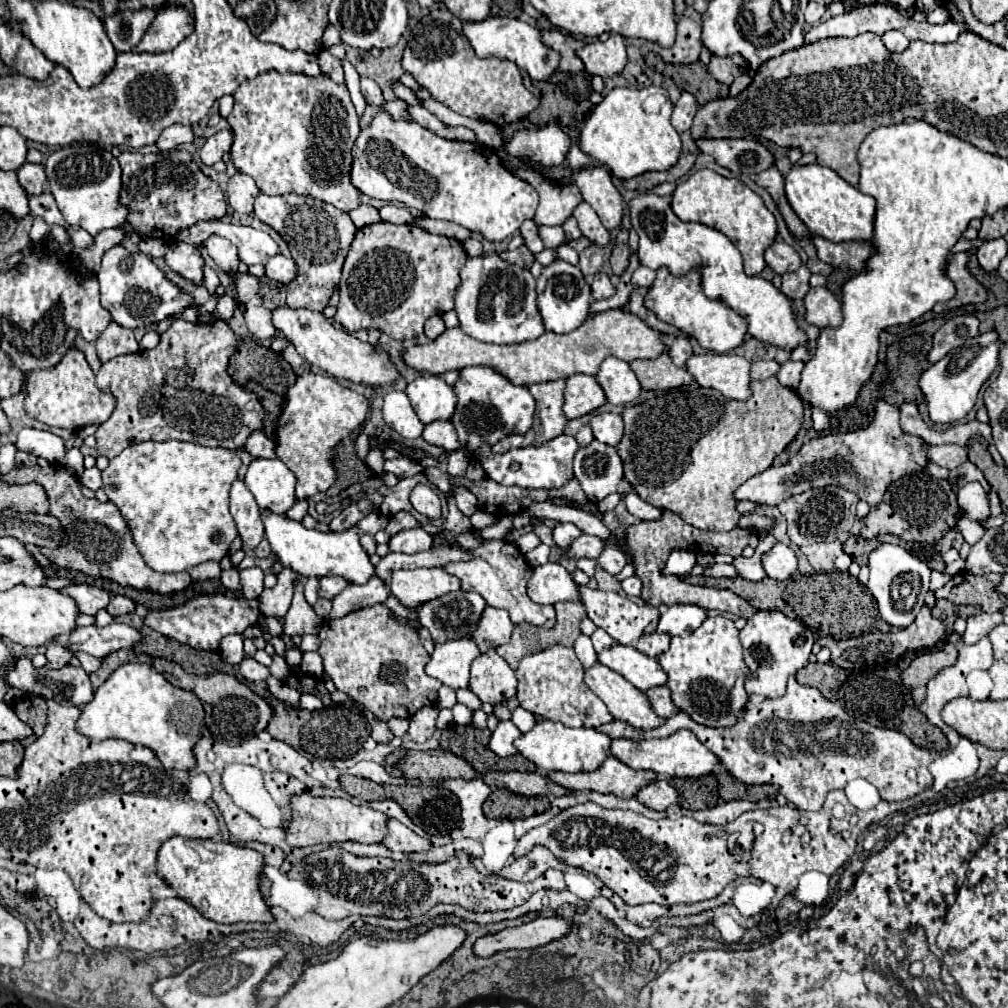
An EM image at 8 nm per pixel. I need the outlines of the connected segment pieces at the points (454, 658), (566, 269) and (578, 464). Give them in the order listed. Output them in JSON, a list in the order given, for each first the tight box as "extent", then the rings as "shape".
[{"extent":[426,638,480,690],"shape":[[[460,638],[434,646],[434,654],[426,666],[426,674],[440,680],[454,690],[468,688],[470,664],[480,656],[480,650],[472,638]]]},{"extent":[536,260,592,334],"shape":[[[562,260],[552,262],[550,266],[544,268],[542,276],[538,278],[536,292],[538,292],[538,308],[544,318],[546,330],[556,332],[556,334],[568,334],[576,330],[588,318],[592,294],[590,294],[590,286],[586,284],[582,272],[576,266]]]},{"extent":[574,440,624,504],"shape":[[[592,440],[590,446],[580,448],[574,456],[574,476],[586,498],[596,504],[608,494],[618,492],[624,478],[622,458],[614,446]]]}]

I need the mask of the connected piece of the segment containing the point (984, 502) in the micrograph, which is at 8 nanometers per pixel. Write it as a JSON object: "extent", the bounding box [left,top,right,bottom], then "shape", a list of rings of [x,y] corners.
{"extent":[958,482,990,522],"shape":[[[968,482],[958,490],[958,506],[968,520],[980,522],[990,516],[988,492],[978,482]]]}

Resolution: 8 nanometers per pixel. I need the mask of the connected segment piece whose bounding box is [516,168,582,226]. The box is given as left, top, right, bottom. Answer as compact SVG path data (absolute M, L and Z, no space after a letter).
M520 168L516 174L522 180L530 182L540 194L540 204L534 216L536 224L560 226L572 214L574 206L582 202L582 194L574 184L568 184L568 186L554 184L552 180L544 178L538 170L532 170L532 168Z

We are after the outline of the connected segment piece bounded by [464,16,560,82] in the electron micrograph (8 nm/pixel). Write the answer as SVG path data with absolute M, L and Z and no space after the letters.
M490 16L484 22L464 22L464 34L480 58L488 58L490 54L494 54L498 58L512 60L520 70L524 70L536 82L548 80L560 64L560 54L542 42L542 32L522 20Z

